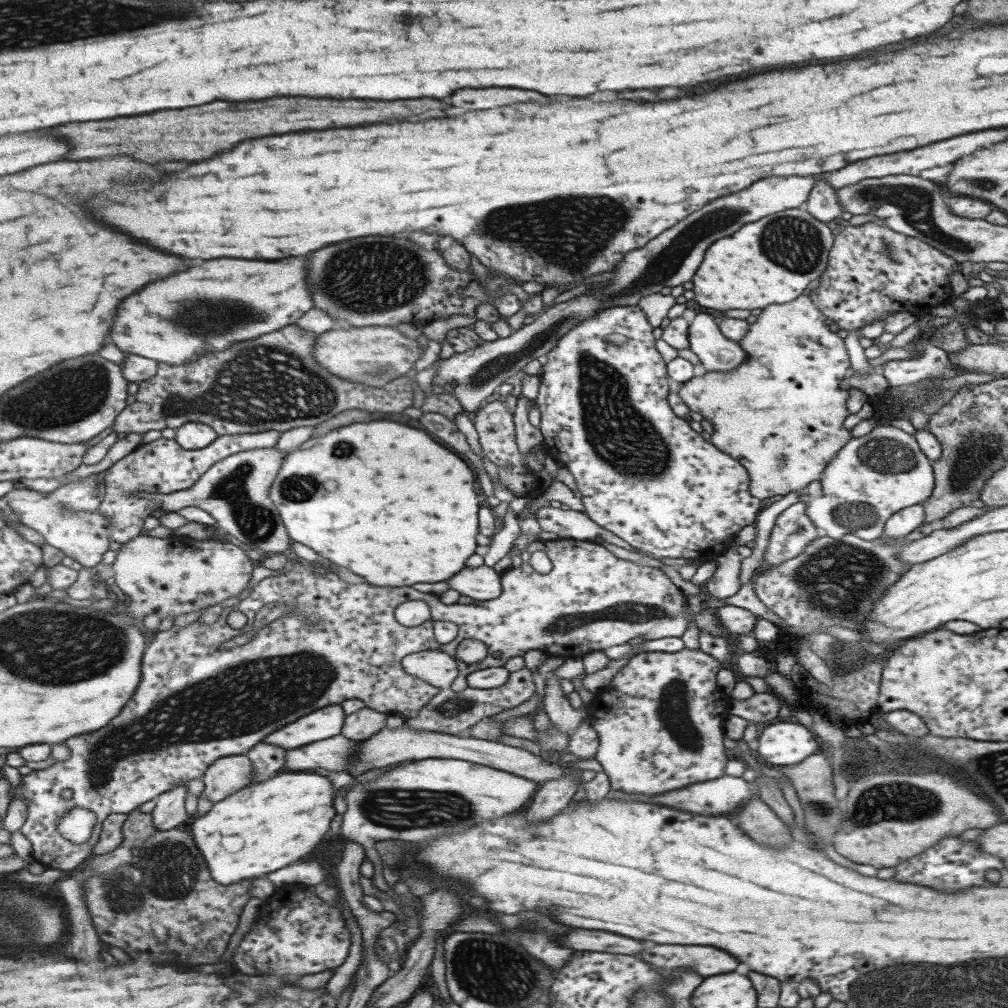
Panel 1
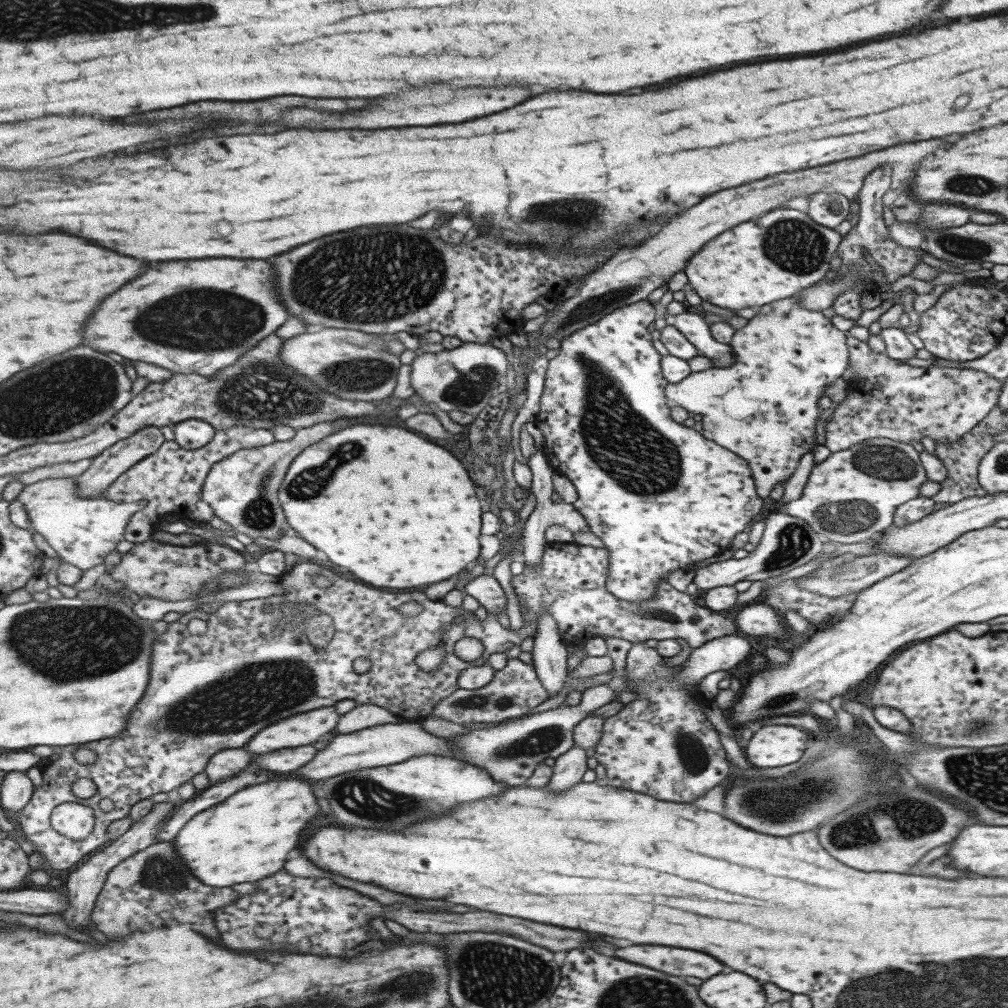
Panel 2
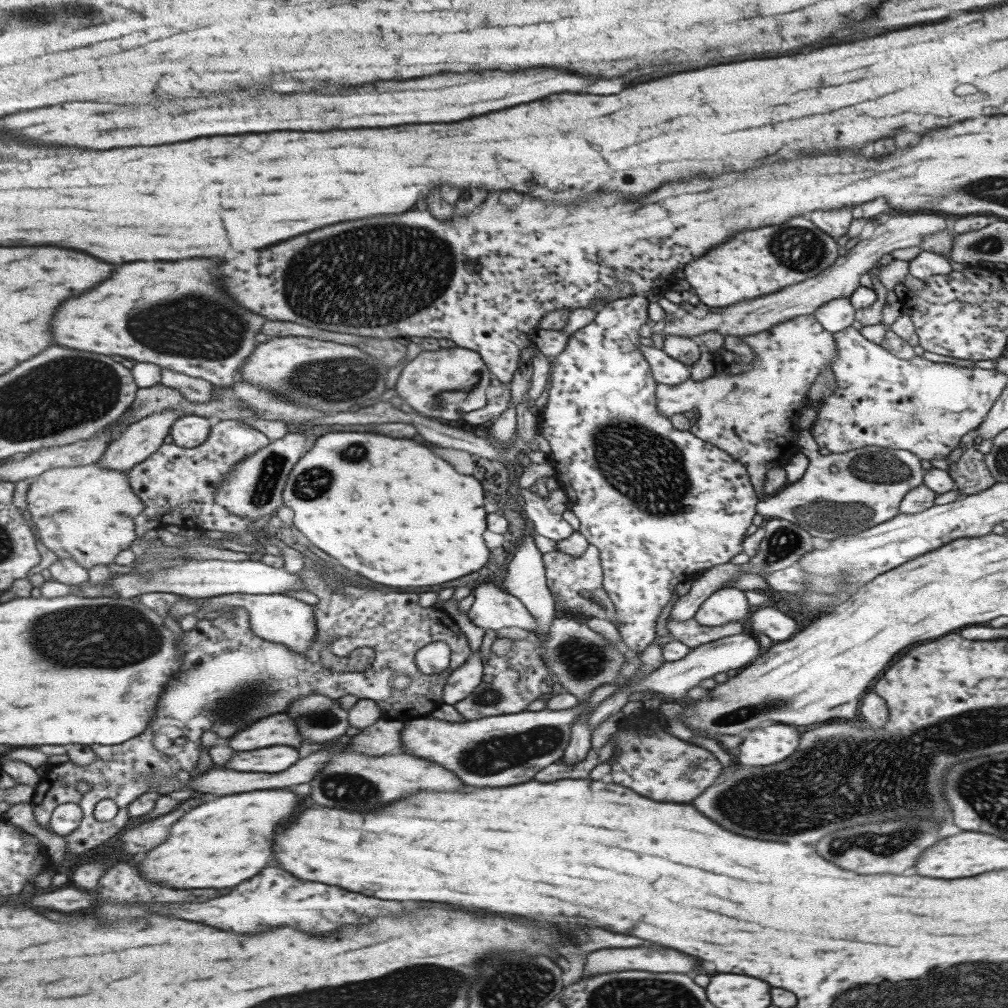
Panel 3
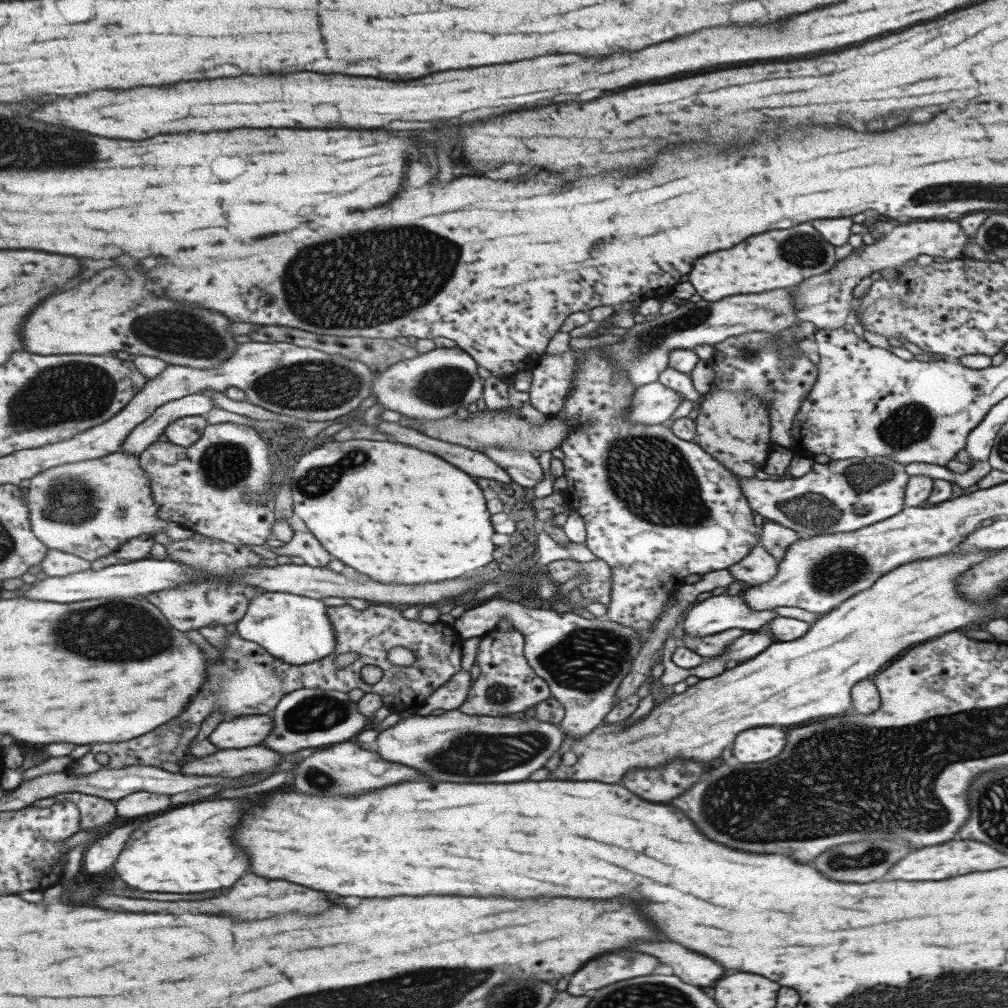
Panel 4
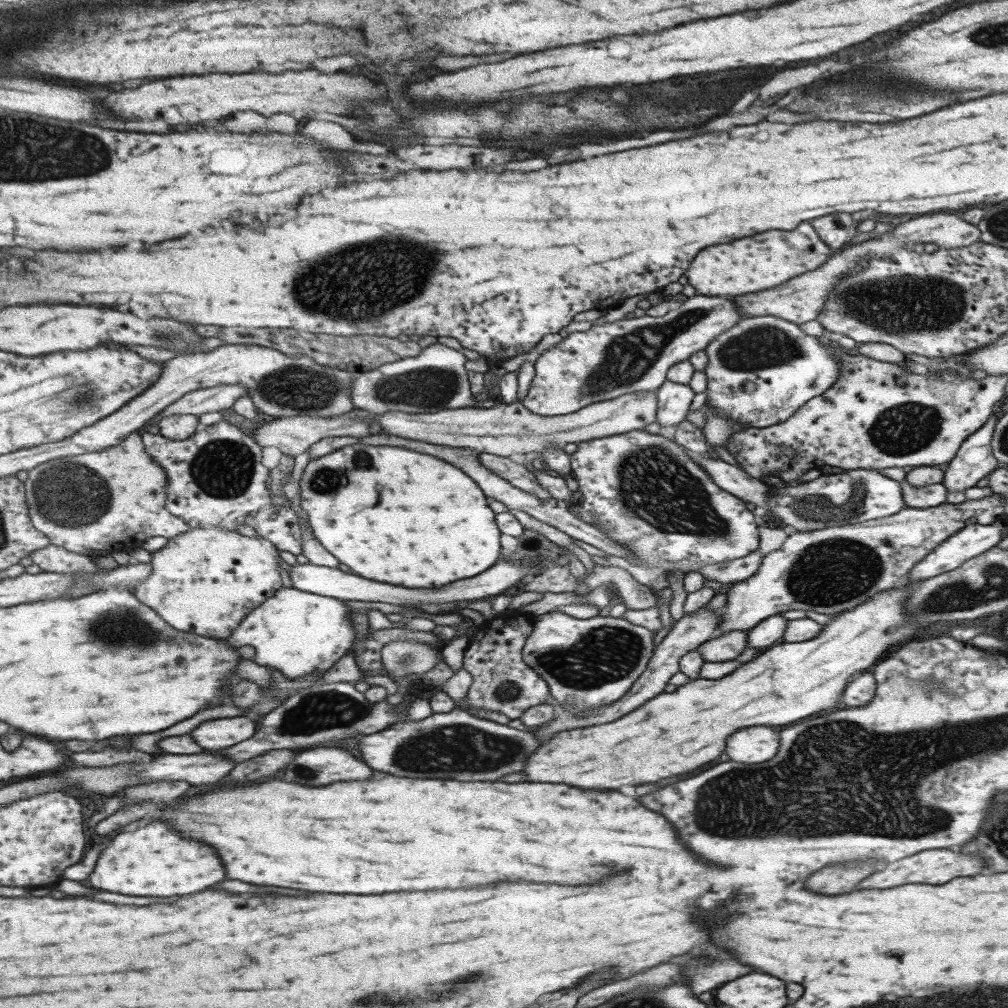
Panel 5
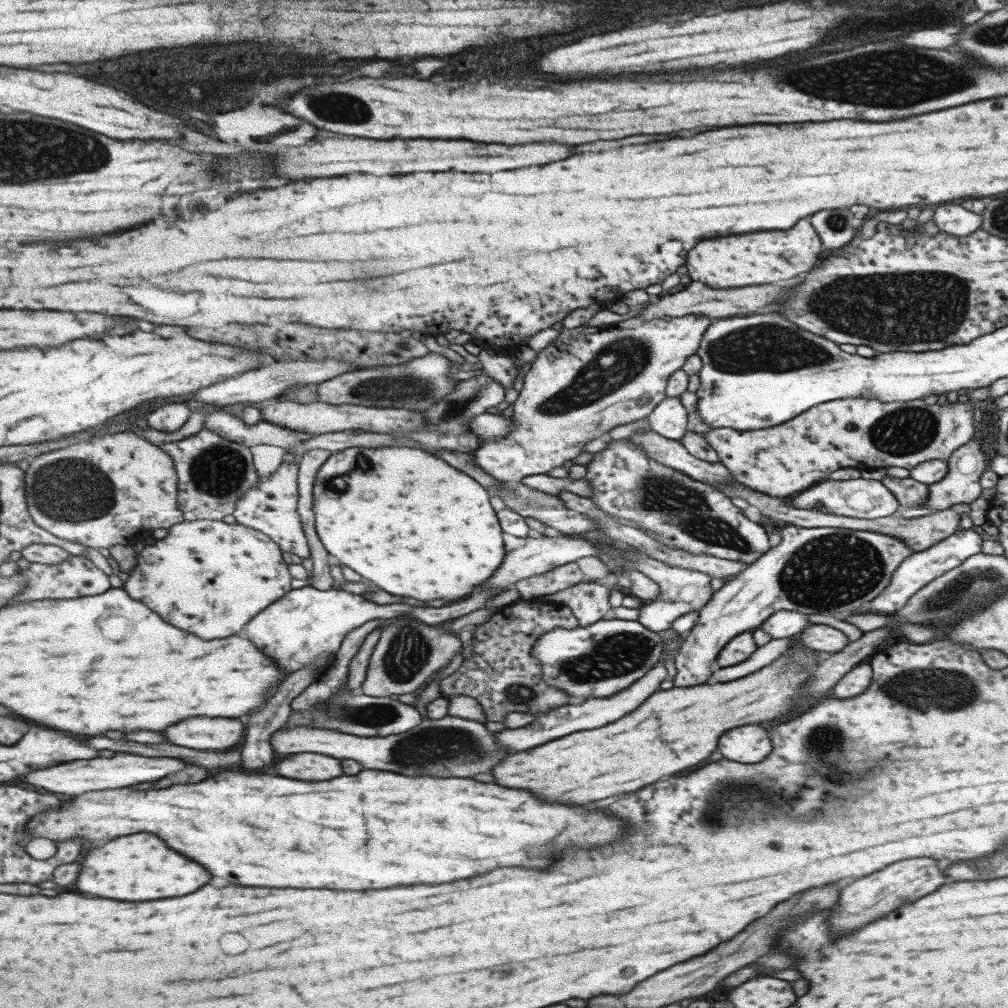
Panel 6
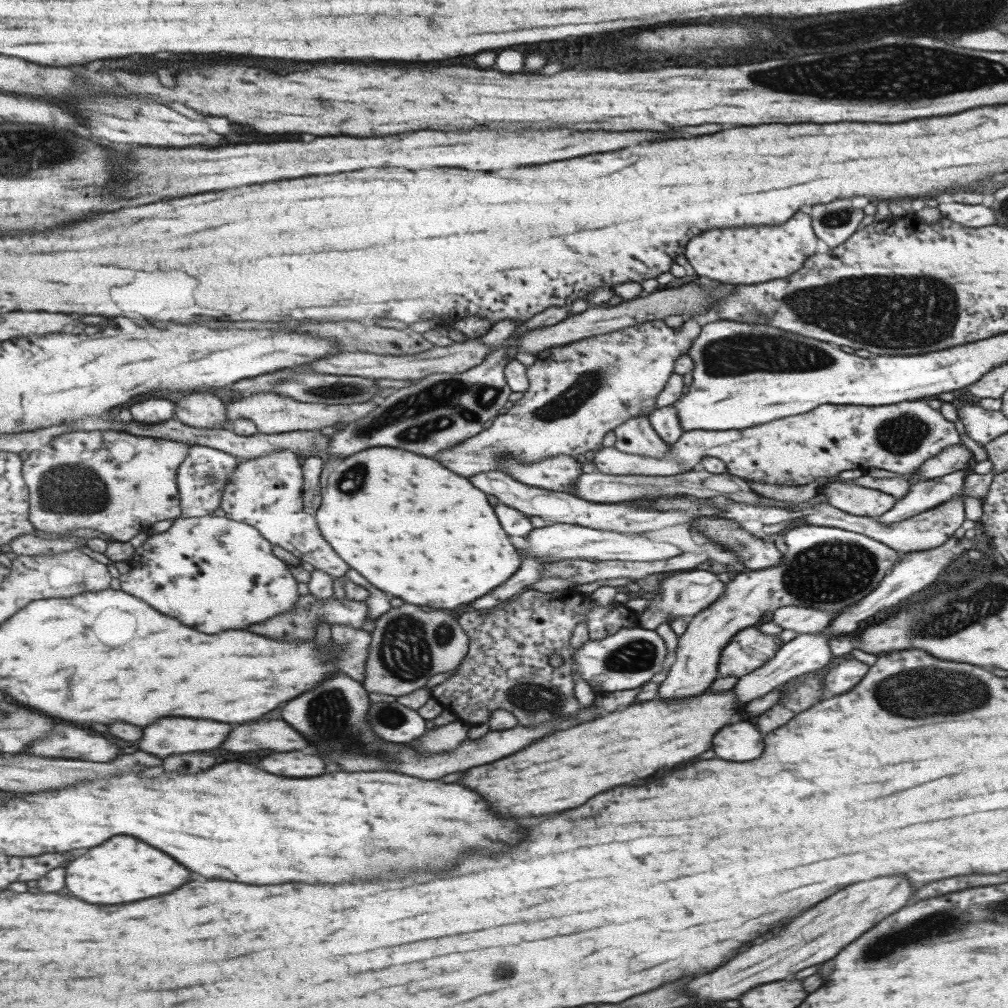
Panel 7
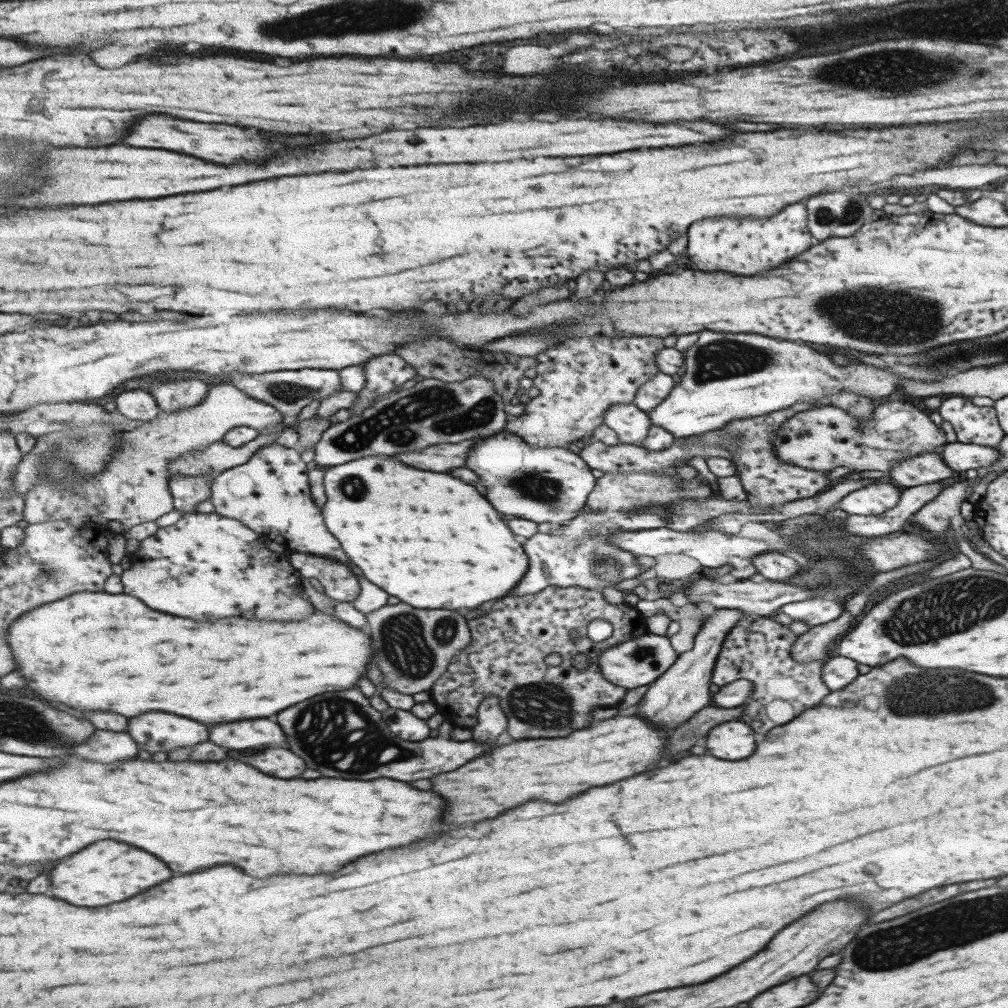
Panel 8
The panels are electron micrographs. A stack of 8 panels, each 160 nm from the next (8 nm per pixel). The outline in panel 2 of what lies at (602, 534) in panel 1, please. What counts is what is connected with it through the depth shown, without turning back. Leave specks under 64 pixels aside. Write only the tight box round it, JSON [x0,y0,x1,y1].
[519,500,588,567]

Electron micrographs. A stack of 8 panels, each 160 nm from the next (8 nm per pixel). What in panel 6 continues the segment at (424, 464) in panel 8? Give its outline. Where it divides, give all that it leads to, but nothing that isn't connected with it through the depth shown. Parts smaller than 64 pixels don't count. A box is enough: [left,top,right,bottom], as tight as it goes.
[471,314,711,483]

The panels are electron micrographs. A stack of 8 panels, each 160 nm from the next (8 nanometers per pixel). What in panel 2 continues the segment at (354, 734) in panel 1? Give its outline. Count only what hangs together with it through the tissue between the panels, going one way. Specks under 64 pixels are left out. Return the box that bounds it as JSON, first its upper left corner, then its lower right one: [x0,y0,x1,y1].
[337,704,405,734]

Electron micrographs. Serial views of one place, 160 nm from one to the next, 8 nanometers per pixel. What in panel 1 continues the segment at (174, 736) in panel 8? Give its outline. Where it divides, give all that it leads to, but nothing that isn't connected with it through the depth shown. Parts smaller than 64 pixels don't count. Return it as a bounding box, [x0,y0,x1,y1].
[263,706,345,750]

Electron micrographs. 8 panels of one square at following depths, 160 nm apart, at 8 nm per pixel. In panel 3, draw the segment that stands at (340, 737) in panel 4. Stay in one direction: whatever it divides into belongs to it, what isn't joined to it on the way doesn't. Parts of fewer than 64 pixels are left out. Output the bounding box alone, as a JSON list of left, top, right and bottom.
[289,694,349,742]

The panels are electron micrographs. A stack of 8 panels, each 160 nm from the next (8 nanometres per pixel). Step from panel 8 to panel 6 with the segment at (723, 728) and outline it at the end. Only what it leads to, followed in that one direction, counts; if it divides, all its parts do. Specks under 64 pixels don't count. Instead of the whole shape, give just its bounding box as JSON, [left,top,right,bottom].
[717,726,771,764]

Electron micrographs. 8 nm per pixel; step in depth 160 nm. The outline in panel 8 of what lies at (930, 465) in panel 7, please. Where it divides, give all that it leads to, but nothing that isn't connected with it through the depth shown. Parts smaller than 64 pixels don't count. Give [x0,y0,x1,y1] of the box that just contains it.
[939,443,998,474]

